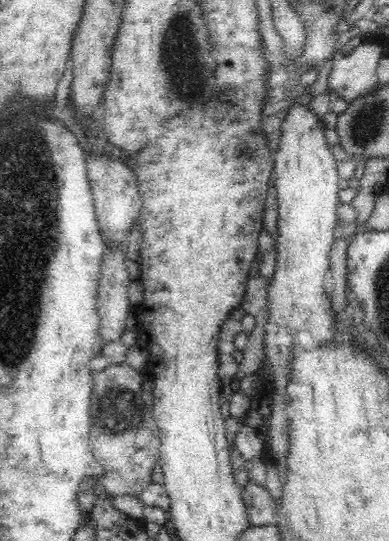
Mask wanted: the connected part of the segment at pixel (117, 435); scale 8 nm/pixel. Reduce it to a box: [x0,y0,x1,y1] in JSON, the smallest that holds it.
[79,362,160,513]

